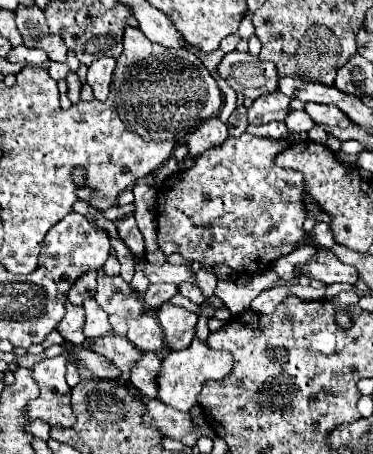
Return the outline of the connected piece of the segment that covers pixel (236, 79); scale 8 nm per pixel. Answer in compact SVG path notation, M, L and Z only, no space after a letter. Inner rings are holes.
M230 51L216 67L218 75L244 97L258 99L264 93L276 91L276 67L272 63L262 63L252 53Z

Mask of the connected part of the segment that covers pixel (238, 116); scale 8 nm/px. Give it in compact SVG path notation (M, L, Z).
M238 105L234 109L234 113L230 115L228 119L228 133L232 137L240 137L240 133L244 133L248 127L248 117L246 117L246 107L244 105Z

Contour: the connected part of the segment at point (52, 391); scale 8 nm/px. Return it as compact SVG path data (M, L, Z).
M58 355L42 359L34 365L34 381L40 387L40 395L28 403L30 419L44 419L50 425L70 427L74 415L70 409L70 387L66 383L66 357Z

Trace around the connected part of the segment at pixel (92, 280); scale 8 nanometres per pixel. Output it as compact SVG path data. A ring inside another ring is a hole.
M88 271L74 281L74 285L68 293L68 299L74 305L82 305L82 301L88 297L94 297L94 293L96 293L96 271Z

